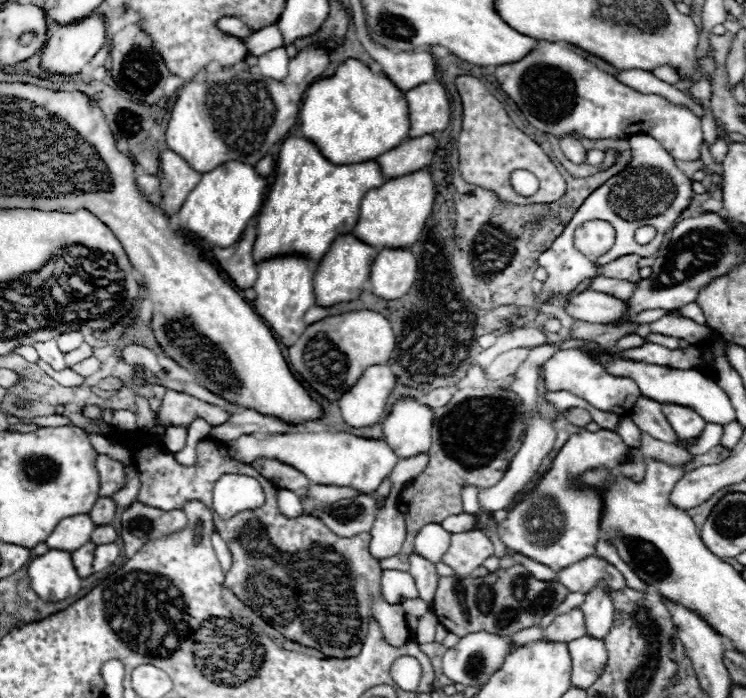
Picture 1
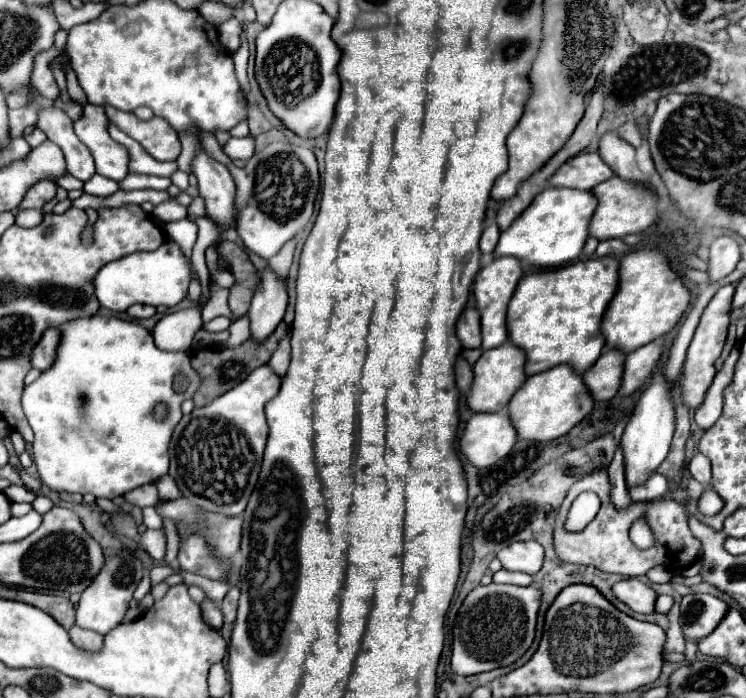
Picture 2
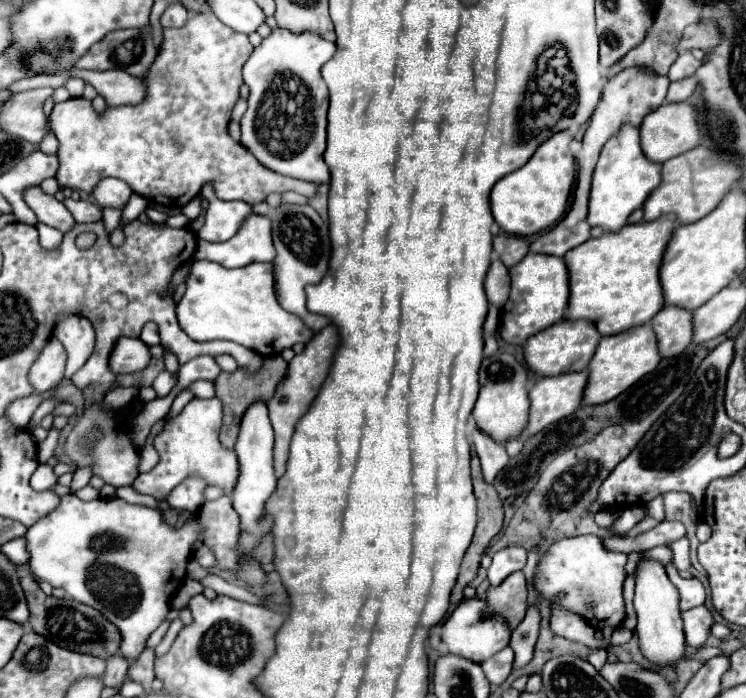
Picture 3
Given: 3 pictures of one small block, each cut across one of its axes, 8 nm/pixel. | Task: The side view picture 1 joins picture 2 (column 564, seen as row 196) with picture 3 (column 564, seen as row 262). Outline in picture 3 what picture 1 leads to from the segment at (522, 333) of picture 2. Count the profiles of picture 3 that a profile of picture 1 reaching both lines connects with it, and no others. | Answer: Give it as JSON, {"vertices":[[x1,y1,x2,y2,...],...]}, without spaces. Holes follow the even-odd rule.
{"vertices":[[668,214,652,222,626,224,618,232,604,232,600,238,590,238,572,248,564,256,570,272,570,302,564,318,588,318,602,336,650,322,664,306,660,264,676,224,676,216]]}

